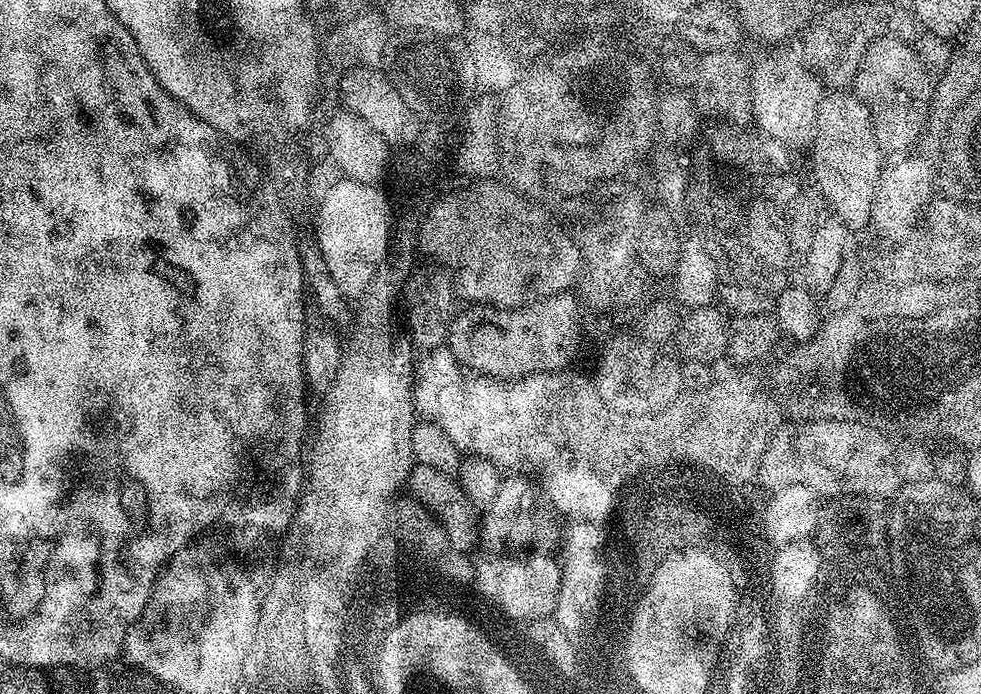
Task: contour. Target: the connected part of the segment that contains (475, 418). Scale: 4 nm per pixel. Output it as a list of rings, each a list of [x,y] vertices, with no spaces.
[[[446,346],[431,349],[421,356],[424,357],[421,360],[419,357],[414,368],[412,386],[415,411],[419,415],[421,412],[427,423],[441,428],[461,454],[490,458],[490,462],[502,470],[533,468],[544,482],[542,492],[547,503],[559,515],[561,512],[564,516],[572,516],[568,518],[584,520],[588,524],[603,525],[603,520],[615,510],[616,499],[624,483],[647,468],[664,470],[668,468],[667,464],[688,463],[693,464],[693,469],[703,470],[713,477],[721,476],[720,480],[724,482],[755,481],[758,462],[762,462],[762,454],[766,454],[766,446],[770,446],[770,438],[778,427],[777,401],[770,395],[769,389],[764,389],[752,376],[717,379],[706,386],[706,390],[681,391],[679,398],[670,402],[666,410],[653,416],[631,416],[610,410],[610,406],[602,402],[602,394],[598,394],[596,381],[591,375],[561,370],[539,372],[505,382],[493,378],[473,378],[457,364],[454,354]]]

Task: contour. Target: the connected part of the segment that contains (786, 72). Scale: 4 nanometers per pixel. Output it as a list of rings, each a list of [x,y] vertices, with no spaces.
[[[799,59],[796,60],[764,60],[760,65],[751,69],[752,74],[752,118],[755,127],[777,140],[789,150],[795,148],[811,149],[814,142],[814,130],[818,126],[818,106],[826,94],[826,89],[820,82],[820,77],[805,66]]]

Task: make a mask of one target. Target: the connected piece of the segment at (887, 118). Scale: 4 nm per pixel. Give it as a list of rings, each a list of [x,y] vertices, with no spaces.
[[[887,36],[878,38],[866,52],[856,71],[854,95],[870,110],[874,138],[878,138],[881,153],[904,154],[916,139],[921,139],[924,125],[928,123],[928,103],[932,97],[933,77],[916,57],[911,43]]]

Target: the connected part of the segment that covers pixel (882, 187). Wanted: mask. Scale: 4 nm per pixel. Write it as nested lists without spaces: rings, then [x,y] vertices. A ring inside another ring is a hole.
[[[904,154],[893,162],[885,163],[884,172],[878,178],[878,194],[874,194],[874,210],[870,210],[871,231],[876,231],[880,240],[889,240],[896,246],[916,231],[916,225],[924,218],[928,205],[938,188],[938,168],[928,156]]]

